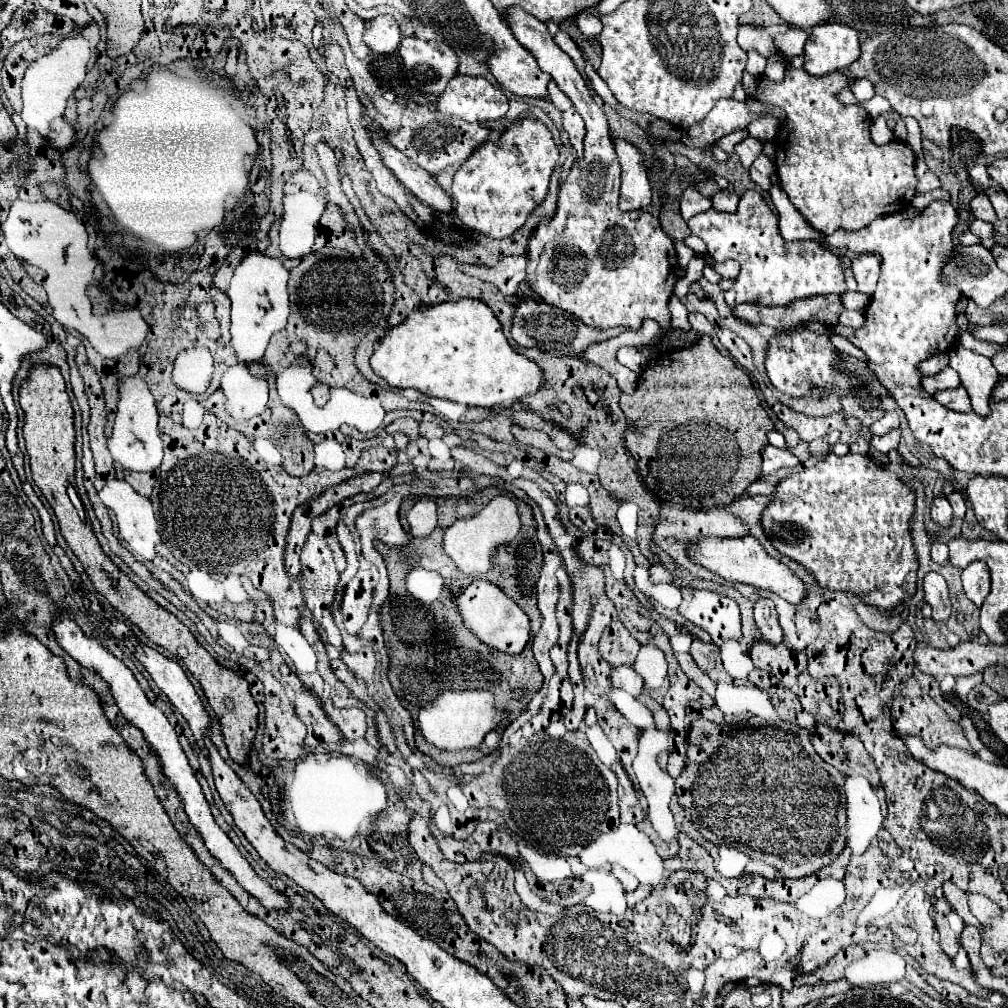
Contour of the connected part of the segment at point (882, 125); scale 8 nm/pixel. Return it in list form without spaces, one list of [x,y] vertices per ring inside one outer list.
[[[878,117],[878,119],[874,119],[870,133],[872,133],[872,141],[876,141],[878,145],[884,145],[884,143],[888,143],[888,141],[894,139],[894,133],[892,133],[892,129],[888,127],[886,117]]]

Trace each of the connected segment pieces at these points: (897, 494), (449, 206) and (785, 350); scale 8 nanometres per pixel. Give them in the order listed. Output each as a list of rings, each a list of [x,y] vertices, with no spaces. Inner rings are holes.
[[[834,453],[826,455],[824,461],[816,463],[814,467],[802,471],[802,473],[796,473],[788,479],[784,479],[782,483],[776,485],[776,499],[770,503],[770,507],[764,511],[762,515],[762,527],[764,527],[764,533],[768,535],[768,539],[772,541],[772,545],[784,553],[786,557],[802,563],[814,577],[816,581],[820,583],[820,587],[826,587],[830,591],[850,591],[850,593],[856,593],[864,603],[870,603],[870,605],[876,605],[880,609],[892,609],[894,605],[902,603],[904,599],[908,599],[910,595],[914,595],[916,591],[916,555],[914,555],[914,545],[912,545],[912,537],[910,537],[910,519],[912,519],[912,513],[914,513],[914,495],[912,491],[892,473],[888,473],[886,469],[882,469],[880,465],[876,465],[870,457],[864,457],[864,455],[856,455],[856,453],[848,453],[844,457],[836,457]]]
[[[374,133],[374,143],[378,151],[382,153],[384,165],[392,169],[392,173],[398,177],[398,181],[414,193],[422,203],[428,203],[432,209],[440,213],[454,213],[454,203],[452,197],[446,195],[446,191],[440,187],[440,183],[428,175],[428,171],[420,169],[416,163],[412,163],[404,153],[396,151],[388,143],[380,139],[378,133]]]
[[[782,331],[780,335],[774,335],[768,341],[766,373],[770,377],[770,383],[778,391],[782,391],[790,397],[802,397],[812,387],[818,387],[818,389],[828,391],[828,393],[844,393],[844,391],[858,387],[860,385],[858,377],[846,379],[844,371],[840,371],[838,367],[832,367],[832,363],[836,363],[836,361],[838,361],[836,349],[828,341],[826,335],[812,333],[812,331],[800,331],[794,335],[784,335],[784,331]]]

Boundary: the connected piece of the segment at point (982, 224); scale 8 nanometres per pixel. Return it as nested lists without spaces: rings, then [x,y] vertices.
[[[972,221],[970,223],[970,231],[974,235],[980,235],[982,237],[982,245],[986,249],[992,249],[994,247],[994,241],[992,241],[992,231],[994,231],[994,225],[992,223],[986,223],[986,221]]]

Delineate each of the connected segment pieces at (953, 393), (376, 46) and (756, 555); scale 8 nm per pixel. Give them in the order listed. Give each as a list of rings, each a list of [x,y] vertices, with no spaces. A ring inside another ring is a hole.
[[[964,387],[938,391],[938,393],[934,393],[934,397],[936,397],[936,401],[940,401],[948,409],[954,409],[954,411],[972,411],[970,397],[968,397],[968,393],[964,393]]]
[[[378,15],[366,21],[364,43],[374,53],[394,53],[402,41],[402,31],[392,15]]]
[[[746,535],[740,539],[704,537],[704,539],[700,539],[698,545],[690,547],[690,557],[694,559],[694,563],[708,567],[710,571],[714,571],[716,575],[720,575],[726,581],[746,583],[746,585],[752,585],[756,589],[768,589],[772,593],[778,593],[782,599],[786,599],[792,605],[802,603],[808,595],[806,583],[796,573],[792,573],[790,567],[786,567],[778,559],[770,557],[766,553],[766,549],[762,547],[762,543],[752,535]]]

